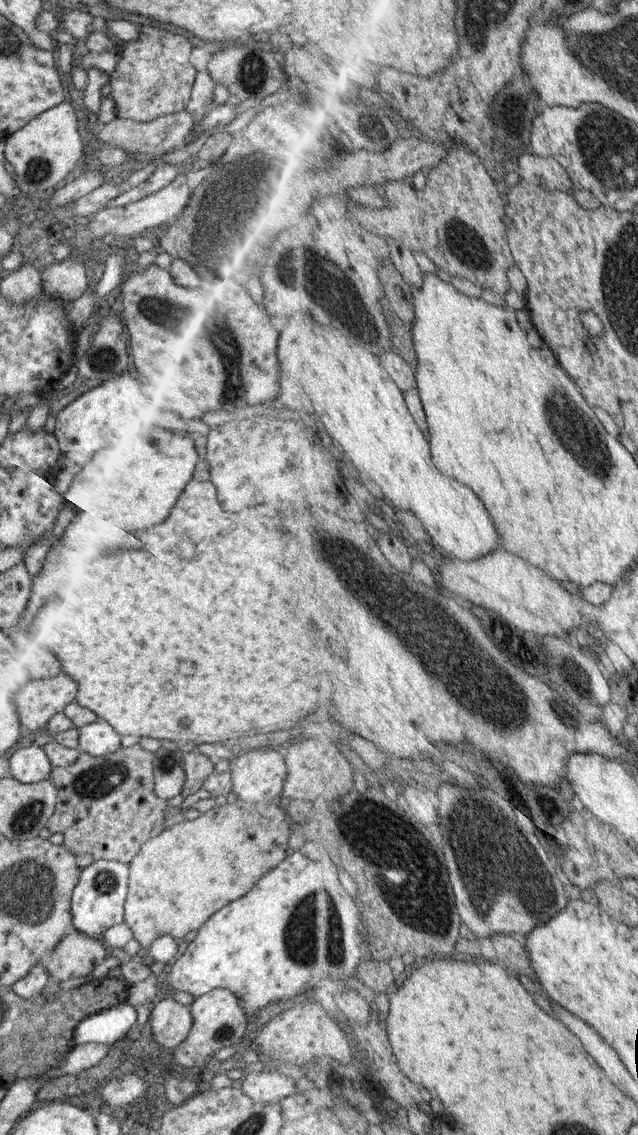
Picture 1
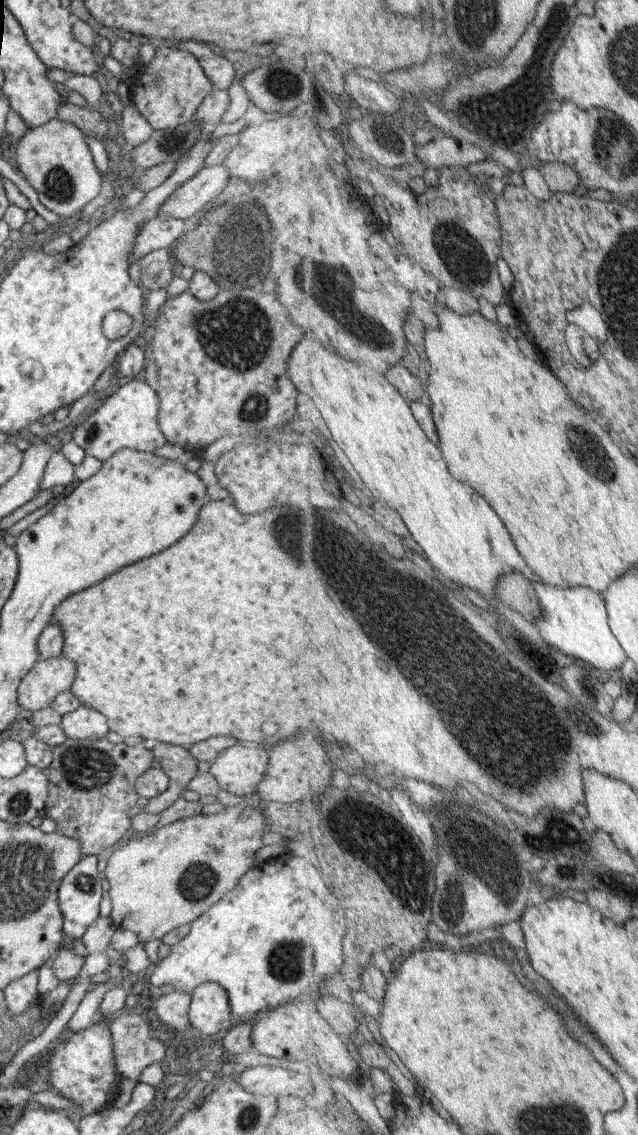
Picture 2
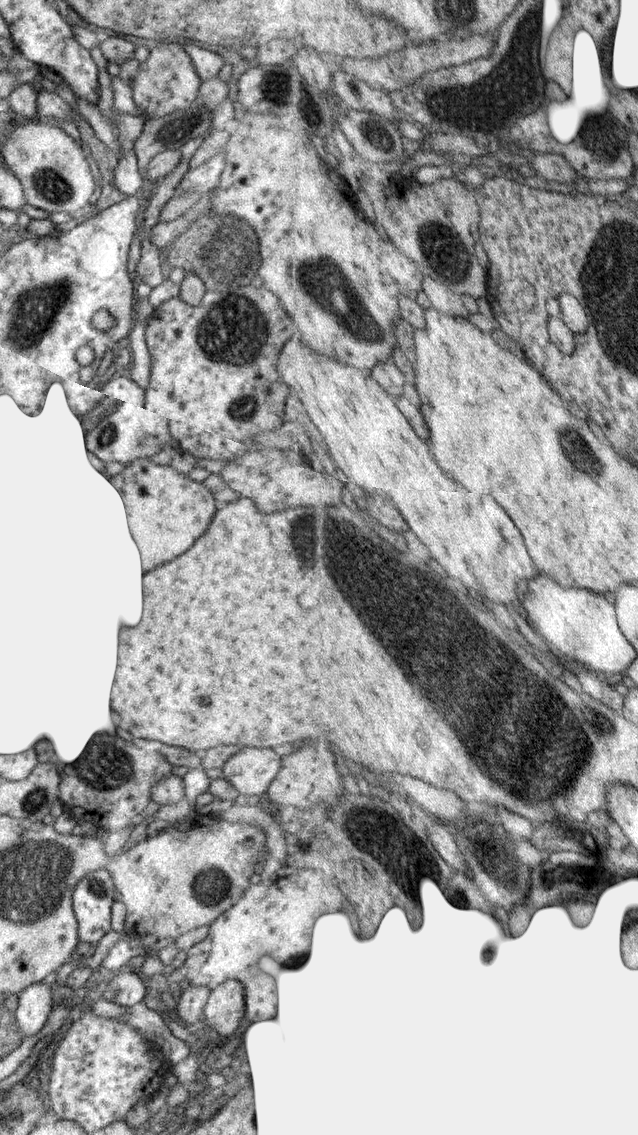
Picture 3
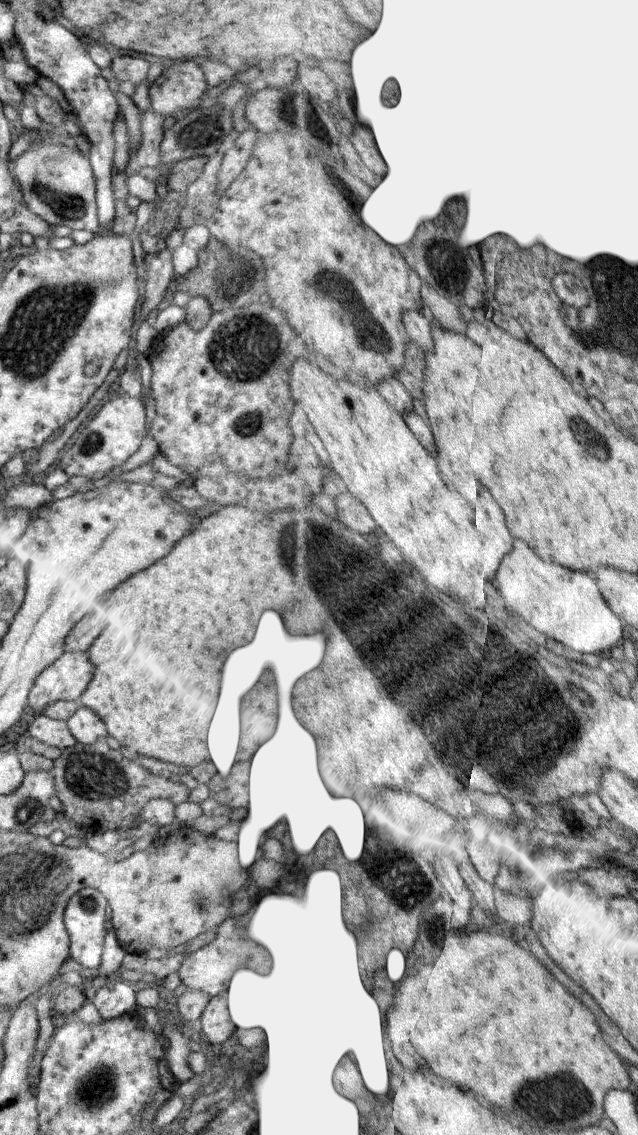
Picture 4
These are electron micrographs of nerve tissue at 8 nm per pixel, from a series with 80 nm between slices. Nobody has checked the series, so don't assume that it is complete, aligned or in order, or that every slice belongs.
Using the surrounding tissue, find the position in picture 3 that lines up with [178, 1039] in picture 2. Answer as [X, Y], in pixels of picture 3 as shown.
[191, 1042]

